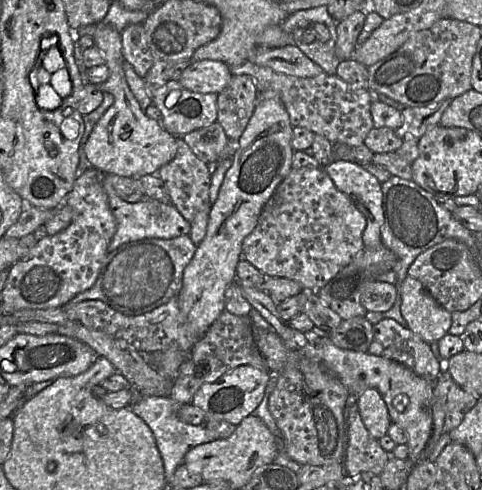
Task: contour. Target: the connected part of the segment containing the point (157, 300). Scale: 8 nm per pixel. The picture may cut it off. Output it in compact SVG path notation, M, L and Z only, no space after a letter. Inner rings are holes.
M190 235L172 239L147 238L122 245L107 253L96 283L71 299L69 304L100 300L128 316L151 312L173 298L178 298L186 267L195 255L197 245Z

